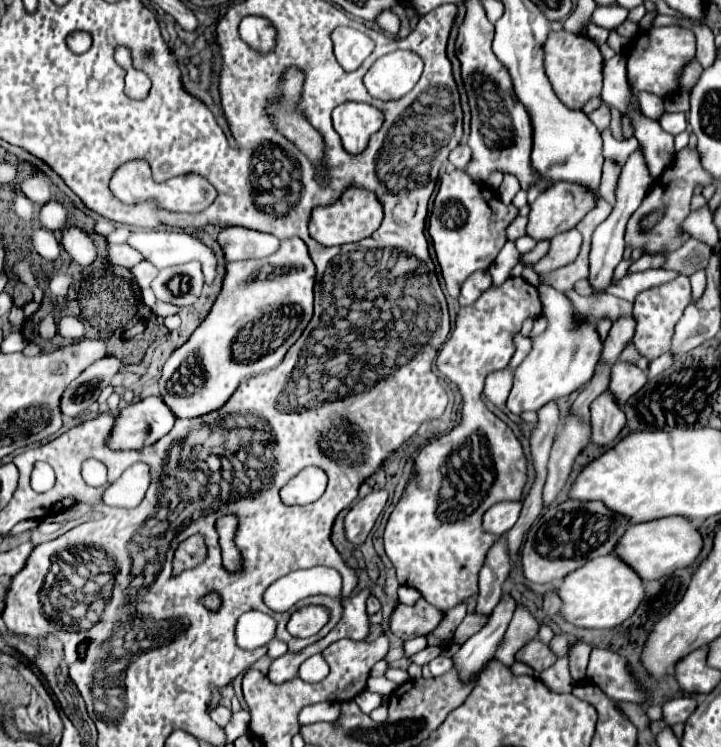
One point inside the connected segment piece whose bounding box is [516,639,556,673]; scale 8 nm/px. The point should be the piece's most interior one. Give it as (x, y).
(537, 655)

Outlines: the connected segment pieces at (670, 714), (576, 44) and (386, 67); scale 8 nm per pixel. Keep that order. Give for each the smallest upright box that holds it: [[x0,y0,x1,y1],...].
[[662,697,698,727],[544,31,604,109],[364,53,424,99]]

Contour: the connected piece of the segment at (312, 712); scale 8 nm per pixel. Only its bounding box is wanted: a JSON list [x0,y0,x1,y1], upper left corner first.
[300,703,340,725]

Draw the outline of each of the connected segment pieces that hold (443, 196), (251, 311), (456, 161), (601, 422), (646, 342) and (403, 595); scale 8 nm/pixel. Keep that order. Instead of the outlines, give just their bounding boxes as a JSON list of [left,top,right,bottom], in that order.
[[428,171,518,299],[158,239,316,417],[450,143,470,169],[590,391,626,445],[632,275,691,361],[398,587,420,605]]

